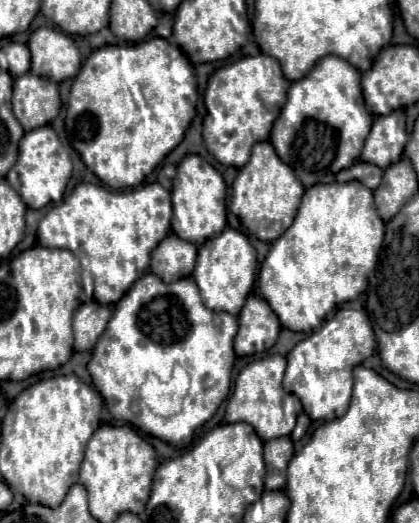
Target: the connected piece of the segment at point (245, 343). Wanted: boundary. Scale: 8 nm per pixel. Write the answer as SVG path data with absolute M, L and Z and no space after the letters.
M249 296L239 314L239 332L235 336L237 356L249 356L269 350L281 330L277 314L259 296Z

